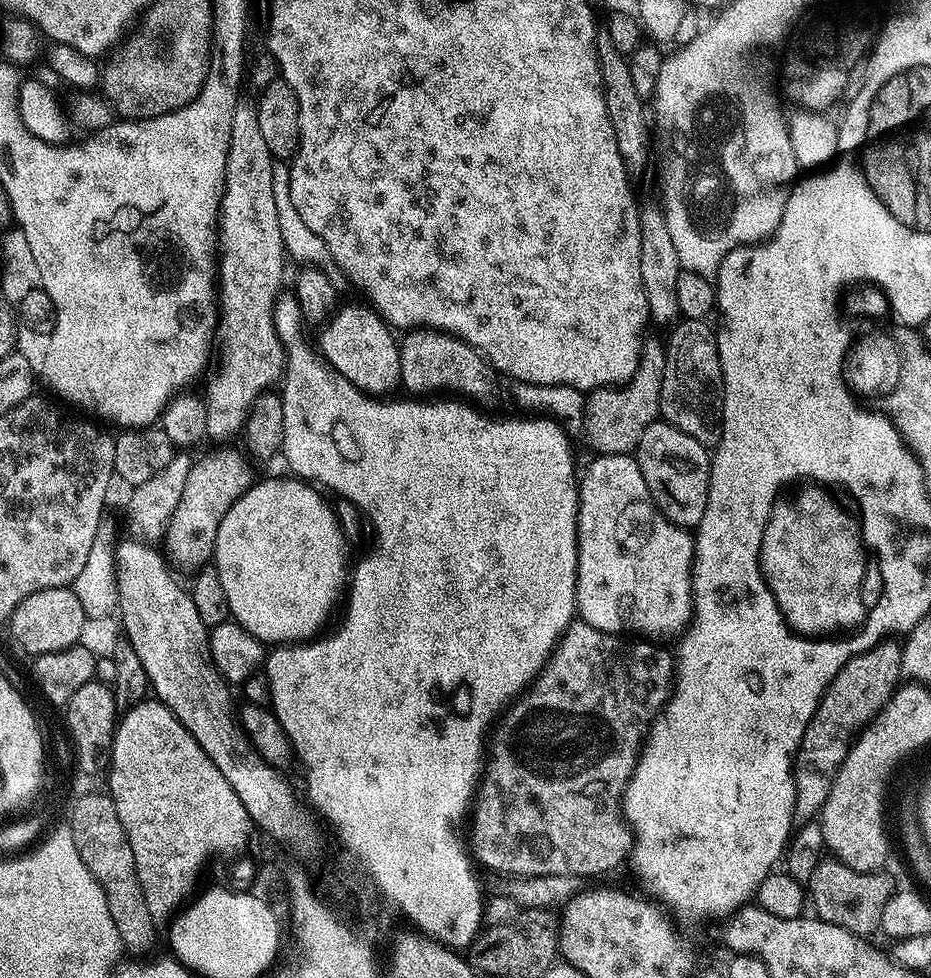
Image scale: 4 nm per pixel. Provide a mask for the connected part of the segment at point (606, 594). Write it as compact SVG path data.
M603 454L595 457L588 464L588 469L583 469L578 480L580 490L580 510L578 522L576 523L576 553L578 554L578 566L576 567L576 611L579 619L585 624L594 626L594 630L610 632L621 638L643 638L648 642L675 641L688 632L694 620L694 609L692 606L692 563L696 558L696 545L694 536L689 529L679 528L674 522L670 522L656 508L652 501L650 490L646 486L646 478L642 478L642 470L638 466L635 455L632 454Z

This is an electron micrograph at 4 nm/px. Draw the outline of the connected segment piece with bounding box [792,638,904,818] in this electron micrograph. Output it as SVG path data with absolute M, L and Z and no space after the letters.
M899 639L879 640L874 647L850 657L846 666L838 670L838 674L824 691L824 697L802 734L796 748L796 759L792 762L797 817L815 817L823 808L830 794L832 778L848 753L848 745L860 729L879 714L882 706L901 683L903 654L904 649Z

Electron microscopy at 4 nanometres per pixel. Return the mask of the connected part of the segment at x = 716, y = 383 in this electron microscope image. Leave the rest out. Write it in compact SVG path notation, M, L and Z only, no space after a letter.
M681 319L671 329L673 332L666 336L666 370L662 374L660 416L682 430L682 434L690 434L694 442L712 450L720 443L722 434L724 375L716 332L710 325L708 320Z

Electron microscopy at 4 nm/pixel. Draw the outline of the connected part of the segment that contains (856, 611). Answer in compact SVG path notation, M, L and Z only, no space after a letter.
M813 488L814 490L806 491L794 505L784 504L784 502L776 505L772 510L770 519L768 519L766 530L763 531L762 546L760 547L760 568L765 580L771 586L771 592L778 602L779 610L783 614L783 618L787 621L788 626L797 635L807 636L824 636L834 634L836 630L847 630L859 627L866 618L866 603L862 600L862 586L864 584L864 576L866 574L866 566L864 564L864 556L866 557L862 537L859 531L859 523L855 517L848 516L837 504L830 500L823 492L823 489Z

